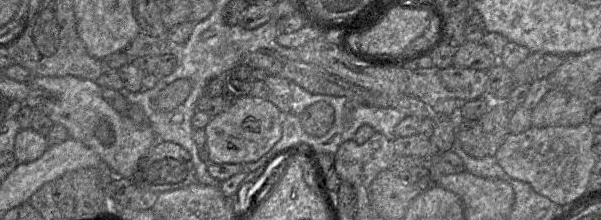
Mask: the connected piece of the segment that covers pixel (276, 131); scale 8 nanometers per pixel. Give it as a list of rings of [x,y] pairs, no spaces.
[[[250,95],[235,98],[230,107],[211,117],[205,126],[209,161],[215,164],[247,164],[266,155],[282,136],[283,113],[268,99],[256,99]]]

